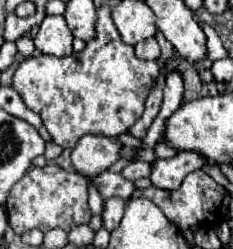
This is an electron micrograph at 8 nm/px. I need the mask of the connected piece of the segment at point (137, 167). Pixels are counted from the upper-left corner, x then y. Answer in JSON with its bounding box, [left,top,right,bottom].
[121,160,151,180]

